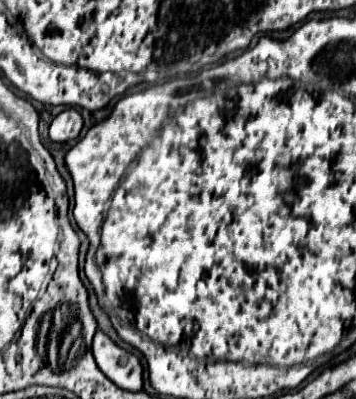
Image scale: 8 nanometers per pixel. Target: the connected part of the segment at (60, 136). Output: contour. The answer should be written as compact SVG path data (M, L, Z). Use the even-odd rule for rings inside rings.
M64 109L60 115L54 117L50 125L50 139L56 143L64 143L76 139L82 131L82 115L76 109Z

